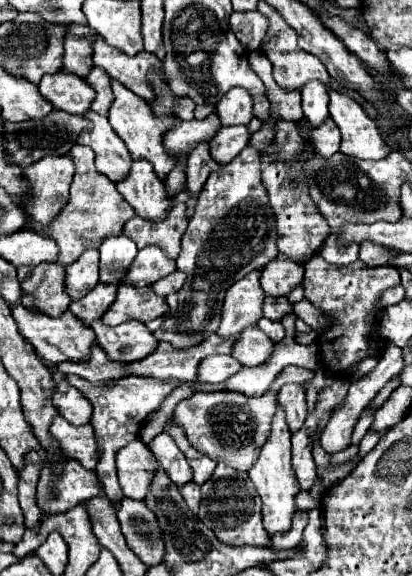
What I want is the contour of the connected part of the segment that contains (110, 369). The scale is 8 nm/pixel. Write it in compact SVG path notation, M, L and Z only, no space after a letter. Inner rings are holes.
M95 345L93 351L91 351L91 357L89 361L81 361L81 363L73 363L73 361L65 361L57 367L61 373L73 373L73 375L79 375L87 381L109 381L109 379L119 379L119 377L125 377L129 375L125 363L121 361L111 361L105 351Z

